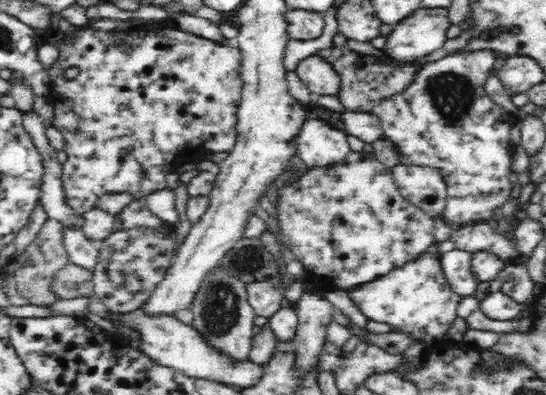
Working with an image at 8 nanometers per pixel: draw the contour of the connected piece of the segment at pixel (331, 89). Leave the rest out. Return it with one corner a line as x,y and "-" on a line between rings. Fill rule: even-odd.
321,55
301,60
294,70
315,97
319,95
335,96
339,90
339,75

